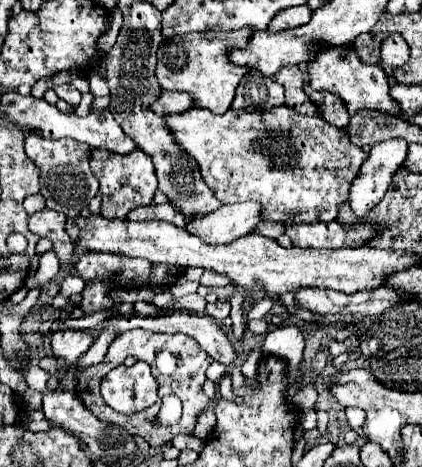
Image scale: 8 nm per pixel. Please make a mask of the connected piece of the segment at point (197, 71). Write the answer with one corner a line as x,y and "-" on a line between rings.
247,28
233,32
193,32
187,36
165,38
159,46
157,70
155,70
161,88
191,94
191,98
195,98
197,108
207,108
215,114
227,112
233,102
239,80
249,70
247,66
237,66
229,62
227,50
243,48
251,34
253,30

